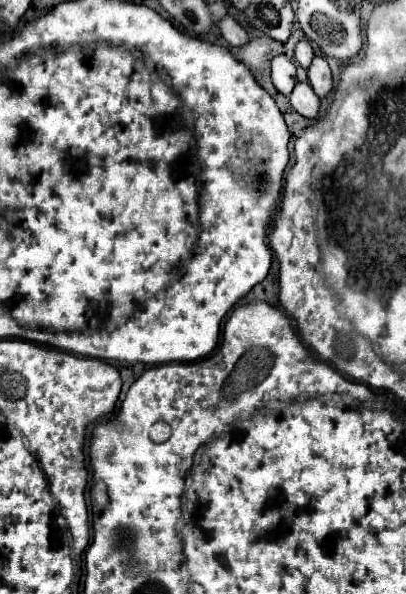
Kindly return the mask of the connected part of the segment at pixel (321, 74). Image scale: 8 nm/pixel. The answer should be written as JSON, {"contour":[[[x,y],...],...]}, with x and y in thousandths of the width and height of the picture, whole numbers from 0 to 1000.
{"contour":[[[776,96],[761,120],[761,140],[771,146],[771,153],[781,157],[786,167],[800,167],[815,150],[820,150],[820,133],[815,133],[815,116],[805,109],[805,103],[796,96]]]}

